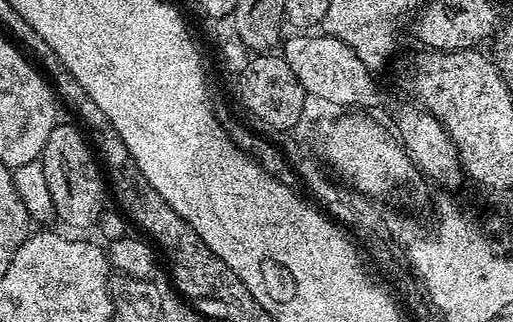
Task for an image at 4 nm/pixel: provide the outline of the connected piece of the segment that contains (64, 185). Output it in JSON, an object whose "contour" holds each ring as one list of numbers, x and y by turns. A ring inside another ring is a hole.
{"contour":[[58,122,51,129,51,137,47,137,47,145,40,153,39,162,43,177,47,177,47,189,51,189,56,218,61,218,73,227,96,224,103,210,105,195,107,199,107,183,90,140,85,140,71,124]]}

